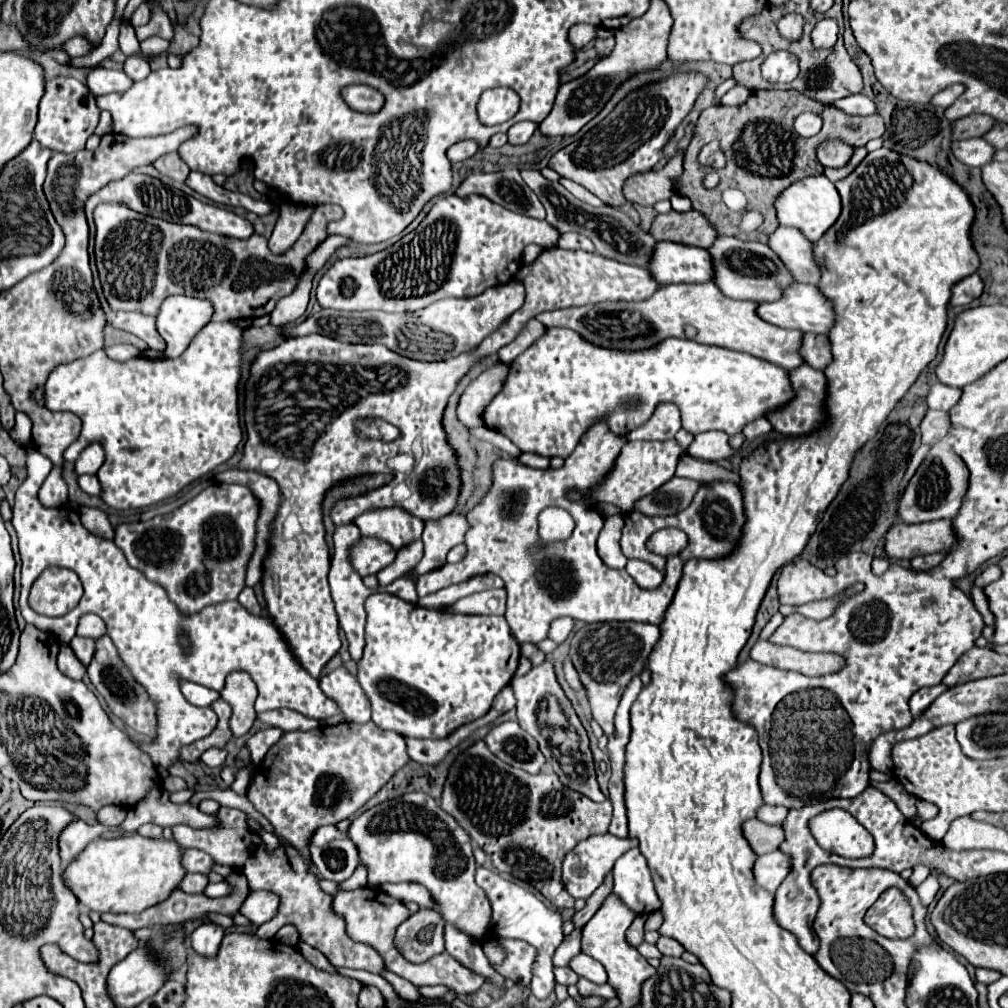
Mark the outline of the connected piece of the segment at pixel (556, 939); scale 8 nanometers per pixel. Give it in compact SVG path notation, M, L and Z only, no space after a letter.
M477 868L475 876L477 884L485 890L491 908L493 908L493 928L497 936L501 938L517 938L525 940L533 946L537 946L537 964L533 966L533 982L531 982L531 992L539 1000L547 1000L555 992L555 978L553 978L553 954L561 946L565 934L563 934L563 916L557 908L545 906L535 894L527 892L525 888L501 878L499 874L487 870L487 868Z

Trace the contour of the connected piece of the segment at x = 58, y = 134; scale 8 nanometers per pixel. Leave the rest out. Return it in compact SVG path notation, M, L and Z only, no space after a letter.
M55 78L45 84L45 96L39 104L39 120L35 126L35 138L41 146L53 152L77 152L85 148L85 140L95 132L99 124L99 106L87 86L75 78Z

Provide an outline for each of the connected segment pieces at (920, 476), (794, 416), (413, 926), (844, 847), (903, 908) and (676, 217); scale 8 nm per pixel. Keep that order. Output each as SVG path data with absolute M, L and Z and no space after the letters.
M935 444L917 468L915 476L909 480L897 508L897 516L905 524L921 524L931 520L953 518L959 512L961 500L967 492L967 466L965 462L947 446Z
M801 364L793 370L789 370L789 382L791 382L791 388L793 388L793 398L787 404L769 412L767 420L771 422L773 430L777 430L781 434L813 432L823 422L823 402L825 402L825 388L827 388L825 374L821 370L811 368L809 364Z
M421 908L409 916L395 934L395 946L405 960L421 964L445 950L443 940L445 920L437 910Z
M833 808L817 814L809 822L817 844L845 858L865 858L873 852L873 836L845 810Z
M895 888L883 892L883 898L879 898L867 910L865 922L885 938L907 938L915 930L911 918L911 906Z
M695 210L685 214L679 214L679 212L657 214L649 234L655 236L657 240L693 244L699 248L709 248L709 244L713 244L713 240L717 238L717 232L709 228L709 222L705 220L705 216Z

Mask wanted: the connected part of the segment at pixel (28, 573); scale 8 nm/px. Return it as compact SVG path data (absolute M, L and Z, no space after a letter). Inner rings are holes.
M27 450L27 478L15 494L11 523L15 528L23 570L21 570L21 614L27 624L51 632L59 642L69 644L75 636L77 622L83 614L97 614L107 626L107 636L117 646L119 658L139 682L153 704L157 704L157 734L151 742L137 744L141 752L149 754L153 764L169 768L179 762L179 750L199 738L205 738L217 724L215 712L203 712L181 696L177 680L191 680L201 686L221 690L225 676L233 670L245 670L253 676L259 696L255 712L289 708L313 720L327 720L339 714L337 704L323 694L319 682L299 664L277 624L264 614L247 612L237 600L205 606L201 612L183 614L169 600L165 588L149 582L141 570L129 566L123 552L113 540L91 534L81 523L79 514L65 506L45 508L38 499L39 488L53 468L52 462L37 450ZM45 568L69 568L81 582L85 594L77 608L59 618L37 614L29 602L29 590ZM181 636L191 638L191 648L181 646Z

